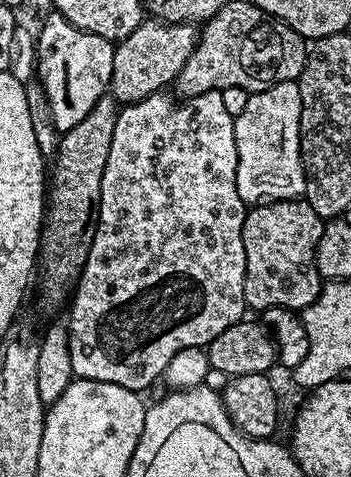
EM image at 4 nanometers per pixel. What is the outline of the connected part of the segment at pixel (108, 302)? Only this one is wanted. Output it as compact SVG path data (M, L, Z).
M212 90L211 92L203 92L194 98L184 99L183 104L180 101L172 102L168 98L168 93L152 94L138 102L130 102L122 105L117 112L115 120L115 136L111 136L111 152L107 152L107 168L105 169L105 189L103 196L99 200L99 208L97 209L97 231L93 237L91 244L91 252L87 256L87 264L81 269L81 276L75 283L75 289L71 294L71 305L68 307L69 318L67 317L67 325L69 328L69 347L71 348L71 368L73 369L74 379L90 378L96 382L106 382L107 384L119 384L128 390L145 392L145 389L152 384L153 381L160 379L164 375L168 362L181 349L189 349L192 346L208 347L211 340L215 340L215 336L219 336L219 332L226 330L231 324L242 321L246 317L247 307L245 305L245 253L243 252L243 240L241 233L243 232L243 220L247 209L246 202L239 196L239 188L237 187L237 149L235 148L235 128L233 127L234 116L226 111L223 105L223 96L220 90Z

